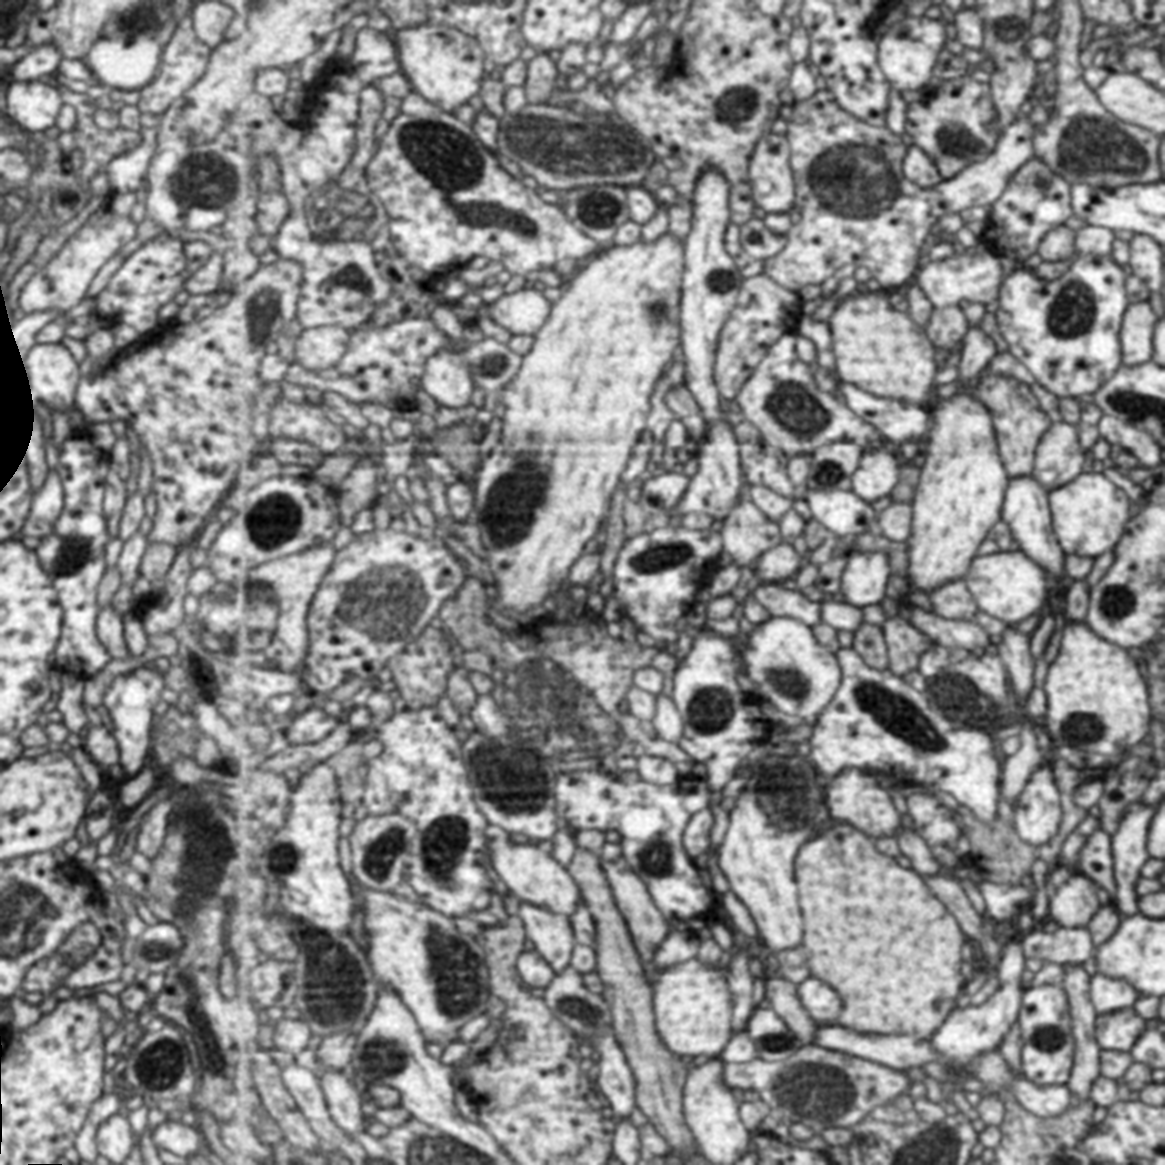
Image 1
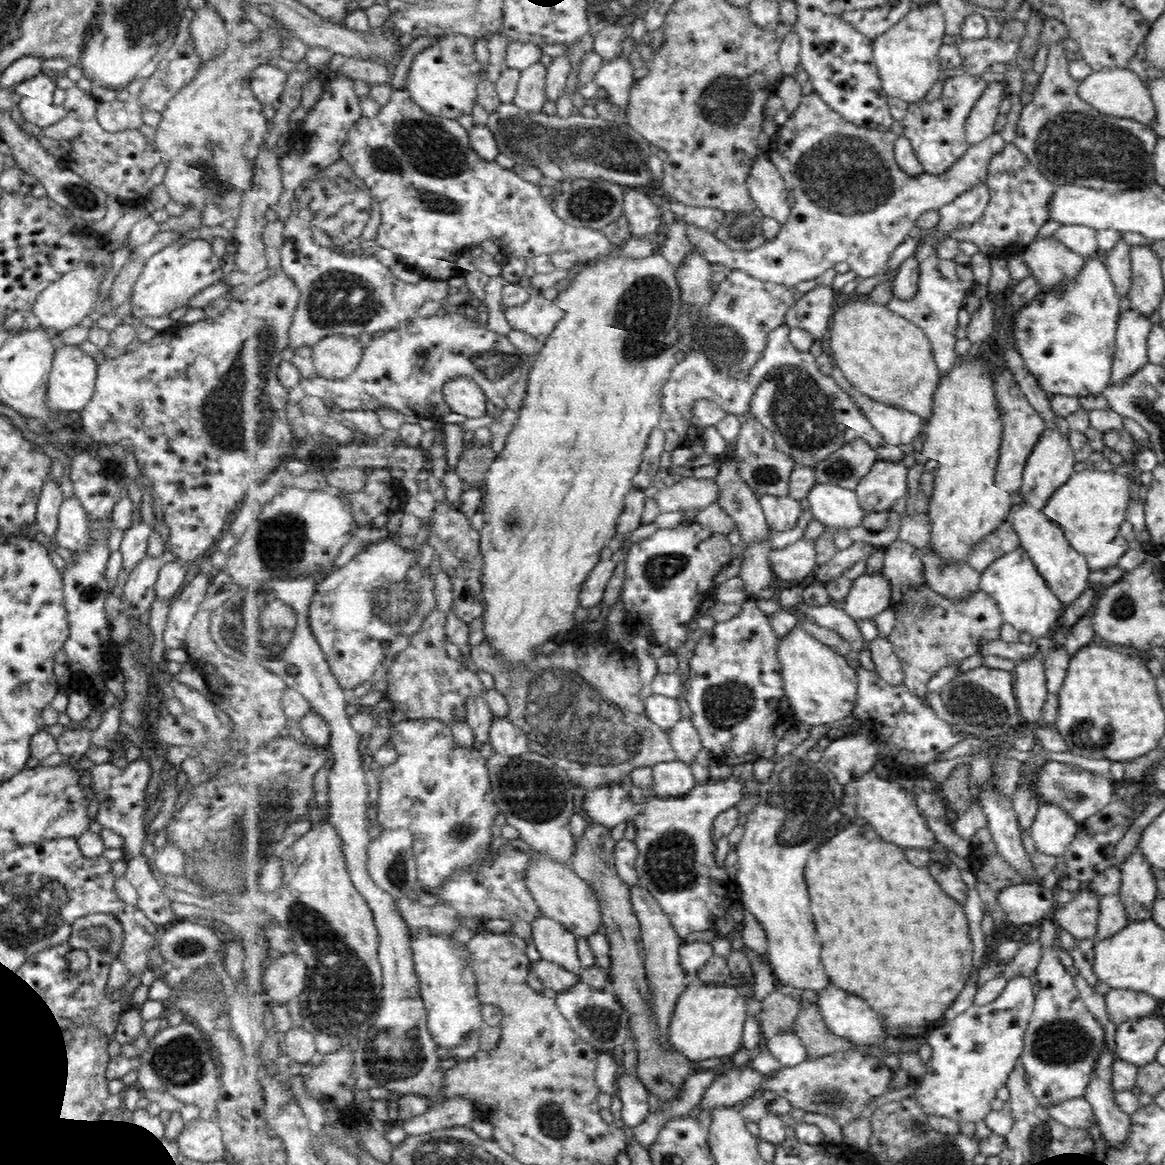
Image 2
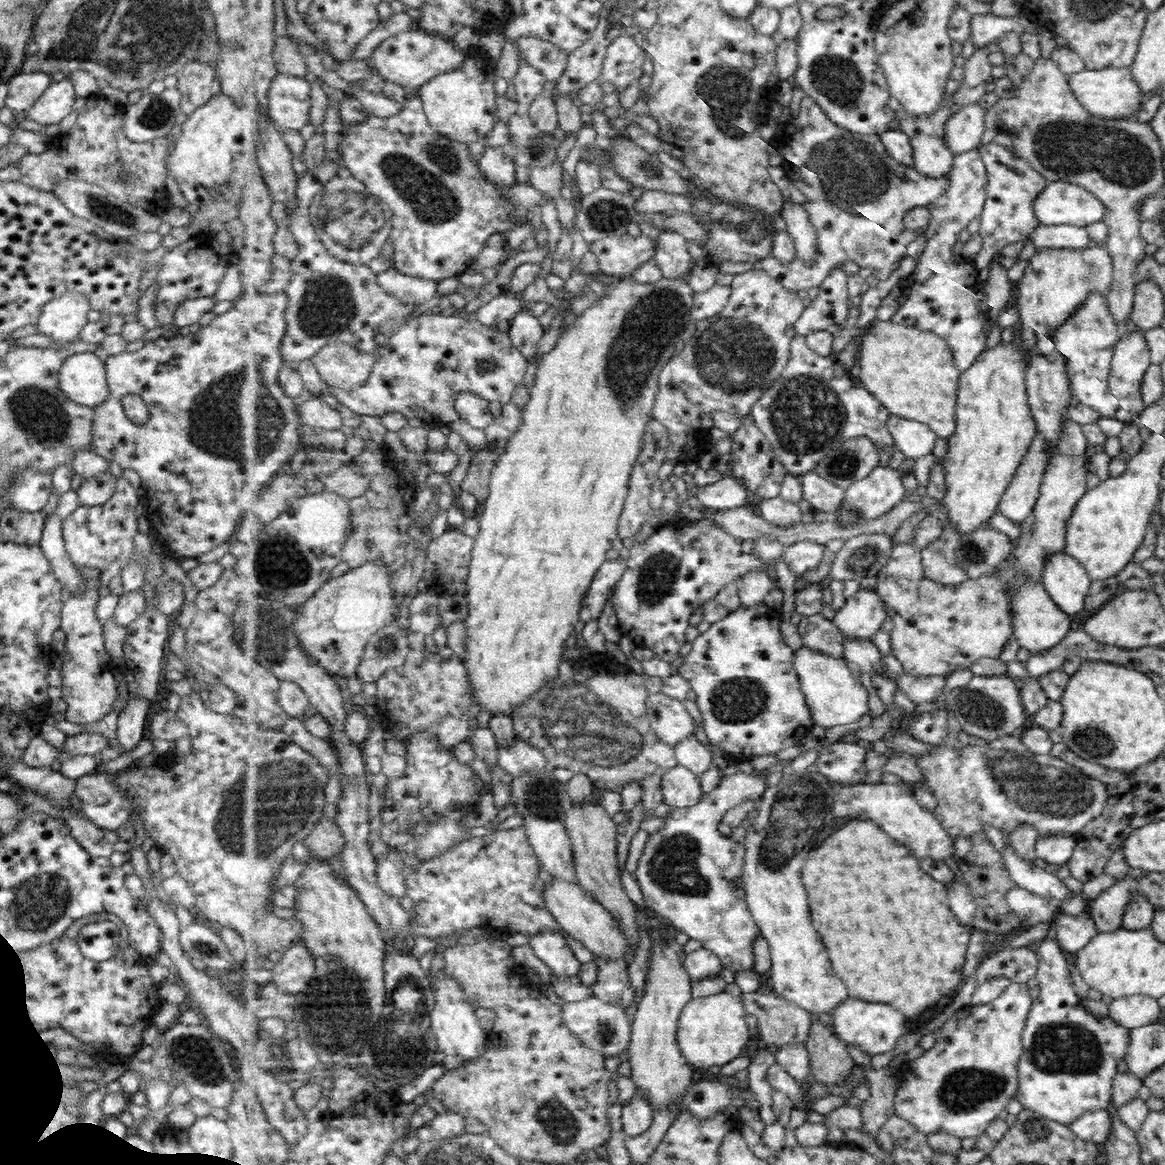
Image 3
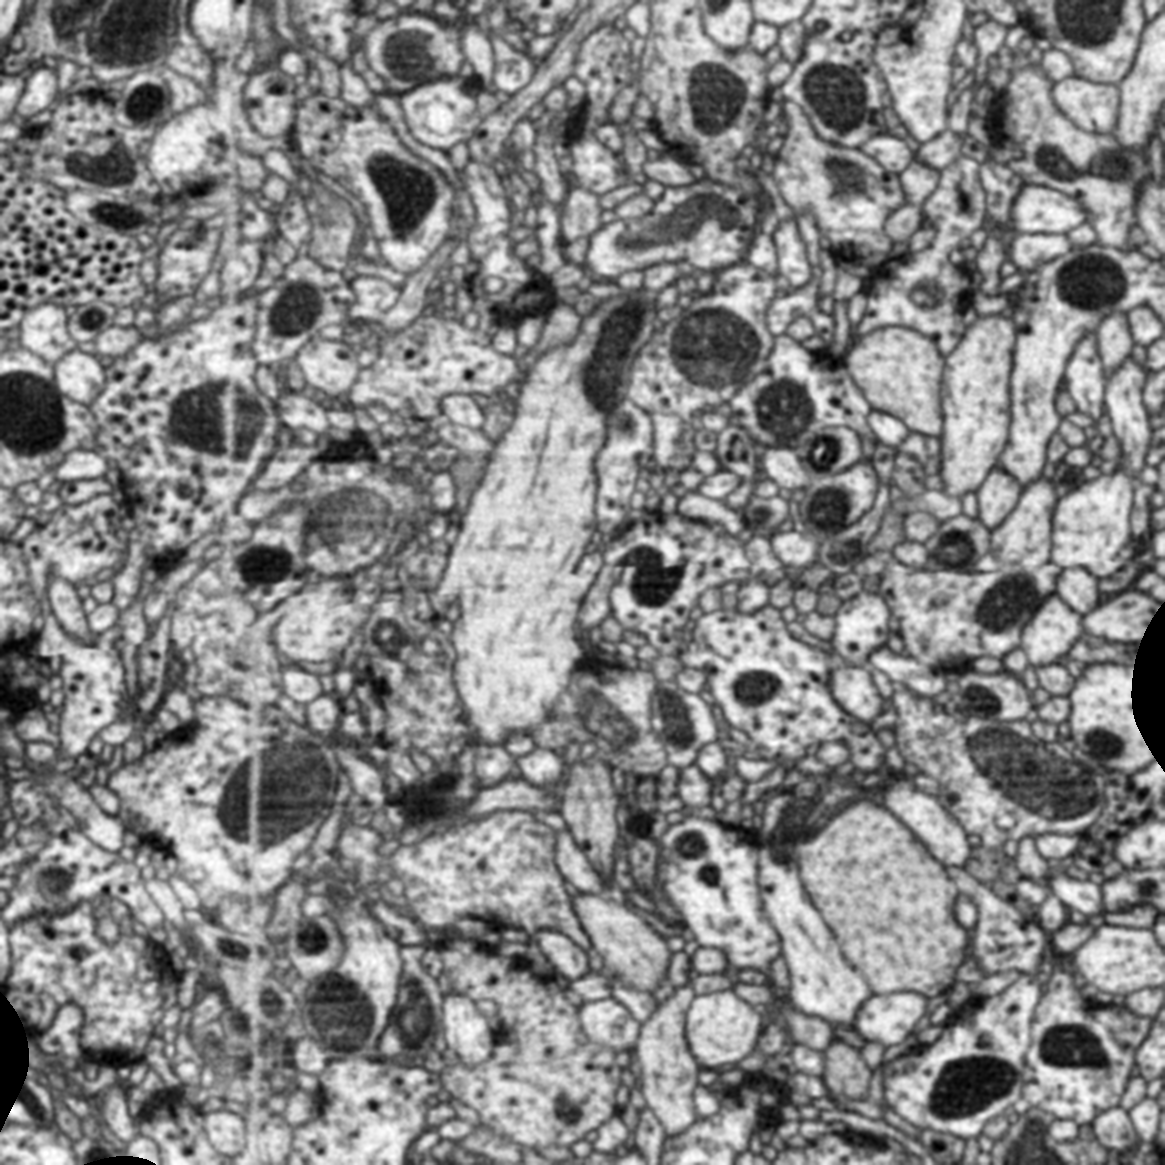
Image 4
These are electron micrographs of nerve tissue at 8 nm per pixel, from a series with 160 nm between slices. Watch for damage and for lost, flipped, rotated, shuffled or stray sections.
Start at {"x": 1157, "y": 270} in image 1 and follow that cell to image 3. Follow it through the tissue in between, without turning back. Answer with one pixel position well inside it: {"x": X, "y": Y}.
{"x": 1148, "y": 312}

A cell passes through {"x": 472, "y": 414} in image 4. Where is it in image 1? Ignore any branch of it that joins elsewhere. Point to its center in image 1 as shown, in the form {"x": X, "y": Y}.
{"x": 447, "y": 377}

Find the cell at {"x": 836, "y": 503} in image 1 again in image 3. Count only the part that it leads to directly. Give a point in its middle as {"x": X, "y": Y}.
{"x": 824, "y": 496}

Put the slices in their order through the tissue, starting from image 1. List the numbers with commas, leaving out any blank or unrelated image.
1, 2, 3, 4

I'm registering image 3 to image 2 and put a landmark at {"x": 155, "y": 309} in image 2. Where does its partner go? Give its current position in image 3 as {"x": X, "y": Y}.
{"x": 155, "y": 312}

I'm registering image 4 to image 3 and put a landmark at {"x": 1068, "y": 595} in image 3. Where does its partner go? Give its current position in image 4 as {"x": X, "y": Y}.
{"x": 1072, "y": 588}

